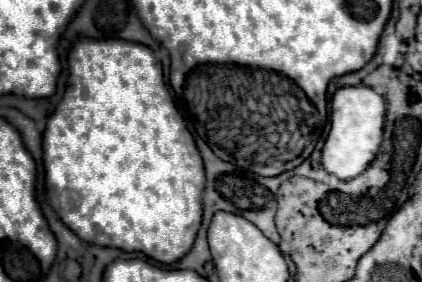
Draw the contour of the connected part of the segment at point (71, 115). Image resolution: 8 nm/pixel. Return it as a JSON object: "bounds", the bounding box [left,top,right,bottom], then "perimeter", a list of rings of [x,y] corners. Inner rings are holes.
{"bounds":[44,39,204,263],"perimeter":[[[78,39],[68,55],[70,61],[70,87],[66,89],[60,105],[50,115],[46,131],[44,131],[44,167],[46,167],[46,189],[48,199],[54,211],[60,215],[60,219],[84,241],[100,245],[100,247],[116,247],[122,251],[140,251],[148,255],[154,261],[160,263],[174,263],[182,259],[190,247],[194,245],[196,233],[200,229],[202,221],[202,193],[204,193],[204,163],[200,157],[200,151],[196,149],[194,137],[186,129],[182,117],[178,115],[178,109],[174,107],[172,95],[168,91],[168,85],[164,83],[164,73],[160,61],[156,61],[154,53],[140,43],[132,43],[122,39]]]}

